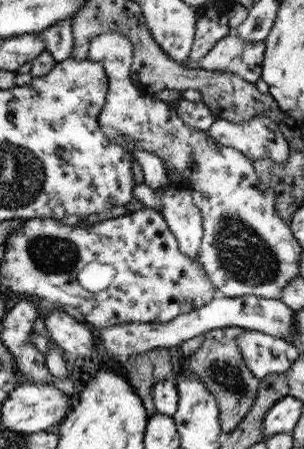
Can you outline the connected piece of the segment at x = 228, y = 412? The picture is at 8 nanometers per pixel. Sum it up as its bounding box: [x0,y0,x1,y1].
[184,328,260,433]

